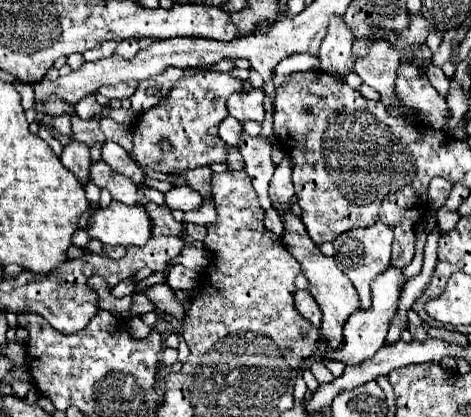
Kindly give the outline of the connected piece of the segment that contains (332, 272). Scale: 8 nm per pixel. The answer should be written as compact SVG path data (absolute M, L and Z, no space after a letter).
M291 205L287 207L281 207L281 219L283 219L283 245L287 247L287 251L299 261L301 265L301 273L307 277L309 281L309 291L313 295L313 299L317 301L321 313L323 313L323 323L321 323L321 335L327 339L327 345L331 349L337 349L341 347L341 333L343 333L343 325L347 321L347 317L357 309L357 303L359 303L359 297L357 297L357 291L355 287L351 285L351 281L347 279L347 275L337 267L335 259L333 257L327 257L319 251L319 247L315 243L311 243L311 237L307 235L307 229L303 227L301 219L295 217L291 213Z

